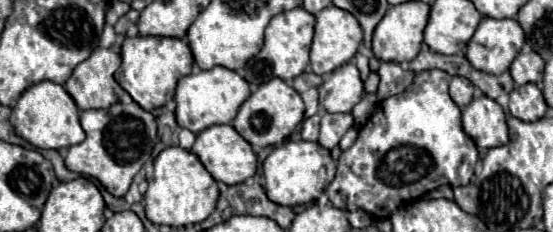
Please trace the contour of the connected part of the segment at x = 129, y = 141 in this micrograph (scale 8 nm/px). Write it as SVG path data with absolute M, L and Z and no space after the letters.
M118 102L108 110L84 110L80 112L80 120L86 132L86 140L68 148L68 156L64 160L66 168L80 176L98 180L116 198L124 196L132 184L132 178L150 158L152 148L158 140L156 118L134 102Z

